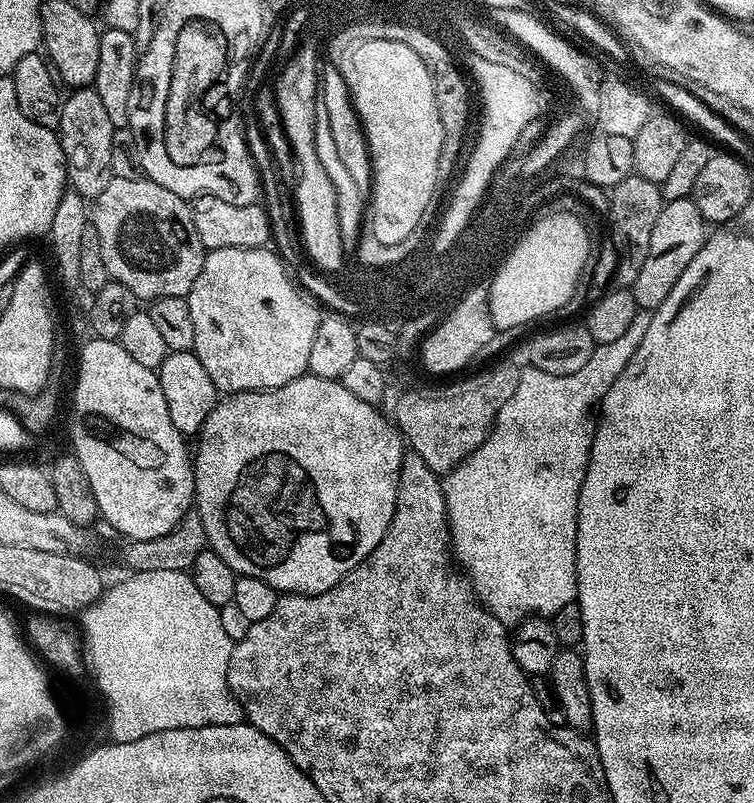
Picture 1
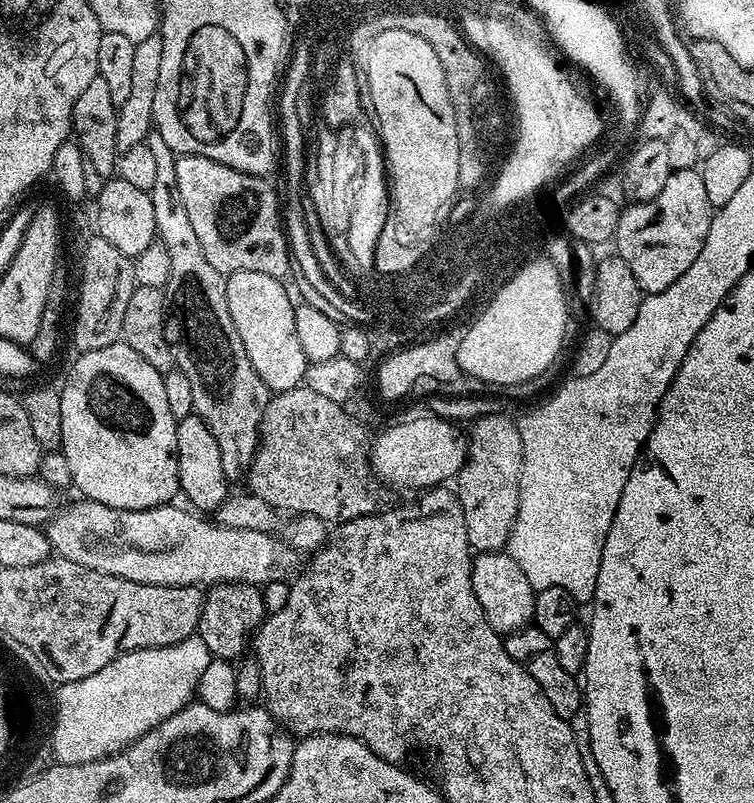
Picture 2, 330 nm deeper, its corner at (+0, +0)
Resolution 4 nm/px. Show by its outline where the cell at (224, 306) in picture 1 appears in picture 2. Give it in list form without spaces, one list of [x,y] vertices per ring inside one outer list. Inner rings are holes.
[[[254,270],[234,272],[227,277],[226,302],[230,306],[230,318],[234,318],[234,330],[242,338],[246,358],[264,385],[273,393],[301,387],[304,372],[308,369],[306,354],[298,343],[298,330],[294,330],[296,304],[288,297],[283,279],[270,274],[258,274]]]

